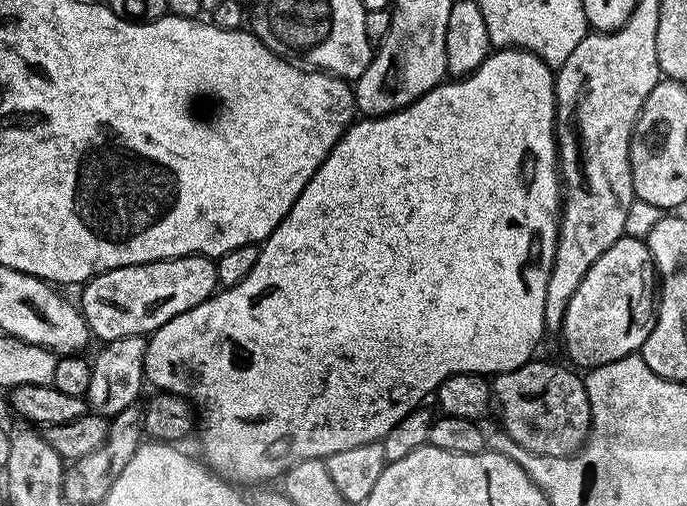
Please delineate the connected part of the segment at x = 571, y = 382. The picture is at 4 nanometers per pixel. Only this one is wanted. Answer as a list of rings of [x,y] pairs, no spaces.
[[[533,358],[513,372],[499,373],[491,381],[490,396],[495,407],[496,404],[500,407],[500,424],[505,434],[532,456],[575,456],[583,448],[592,428],[584,376],[571,367],[563,368],[560,364],[540,359]]]

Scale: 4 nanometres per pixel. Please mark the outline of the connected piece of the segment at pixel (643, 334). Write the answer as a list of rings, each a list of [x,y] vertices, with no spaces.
[[[623,235],[618,242],[614,242],[614,246],[610,246],[610,250],[606,250],[606,254],[602,254],[602,258],[598,258],[598,262],[594,262],[594,266],[590,266],[590,270],[586,270],[582,286],[574,290],[574,298],[570,298],[566,306],[564,324],[559,331],[559,335],[564,336],[564,352],[577,369],[591,370],[606,362],[639,353],[650,334],[654,319],[654,300],[648,297],[648,271],[651,273],[653,268],[647,243]]]

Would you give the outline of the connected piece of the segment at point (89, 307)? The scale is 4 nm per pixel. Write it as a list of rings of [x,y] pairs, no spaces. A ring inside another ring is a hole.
[[[179,256],[100,272],[83,285],[78,307],[84,313],[89,333],[100,342],[127,336],[147,337],[170,322],[170,318],[178,318],[178,314],[206,302],[217,288],[215,259]]]

